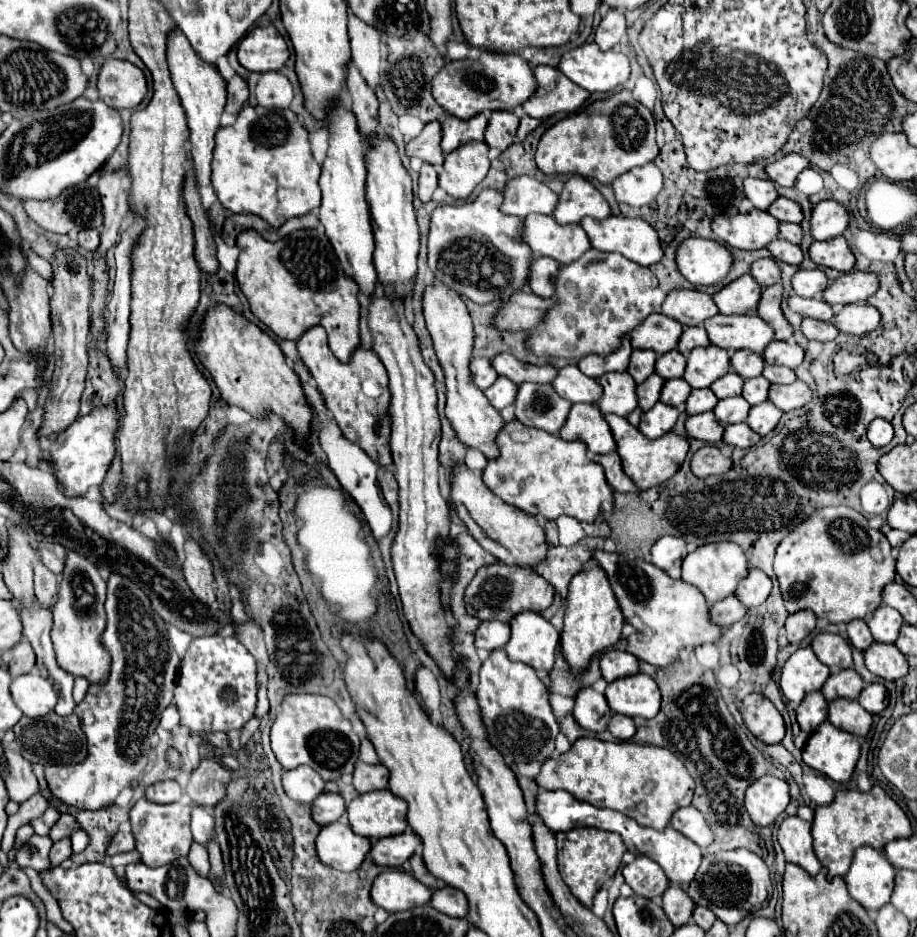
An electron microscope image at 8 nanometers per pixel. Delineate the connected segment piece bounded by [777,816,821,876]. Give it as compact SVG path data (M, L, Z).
M799 816L785 818L779 826L777 840L785 852L787 862L803 866L813 876L821 870L821 864L811 846L811 822L805 822Z

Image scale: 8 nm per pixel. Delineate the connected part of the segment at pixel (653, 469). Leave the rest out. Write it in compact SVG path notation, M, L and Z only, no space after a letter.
M605 414L603 418L607 420L607 424L609 424L611 432L613 432L613 438L617 442L617 452L623 458L625 474L635 482L637 488L647 490L647 488L659 486L661 482L669 480L679 470L679 466L683 464L683 460L687 456L687 450L689 450L687 438L677 436L673 432L667 432L665 436L661 436L657 440L649 440L635 426L631 426L625 418L621 418L621 416Z

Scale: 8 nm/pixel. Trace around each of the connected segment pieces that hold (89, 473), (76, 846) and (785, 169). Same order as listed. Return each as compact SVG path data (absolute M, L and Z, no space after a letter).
M105 406L93 410L89 416L83 416L75 420L65 432L61 432L51 448L51 462L55 470L55 478L59 480L61 490L73 498L73 496L85 496L85 492L91 486L101 486L105 480L105 474L109 470L109 462L113 460L115 446L113 436L117 430L117 410L115 406Z
M83 831L74 832L71 836L72 853L81 853L89 844L89 837Z
M785 154L777 158L775 162L769 162L765 166L765 172L771 182L781 184L781 186L793 186L799 172L809 168L809 160L801 154Z

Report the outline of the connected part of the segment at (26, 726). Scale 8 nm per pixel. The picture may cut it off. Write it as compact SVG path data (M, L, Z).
M49 712L41 718L27 718L23 716L15 726L15 742L23 758L29 762L39 762L43 766L53 766L53 764L77 764L85 760L87 756L87 740L81 730L79 718L75 714L69 716L59 716L55 712Z

